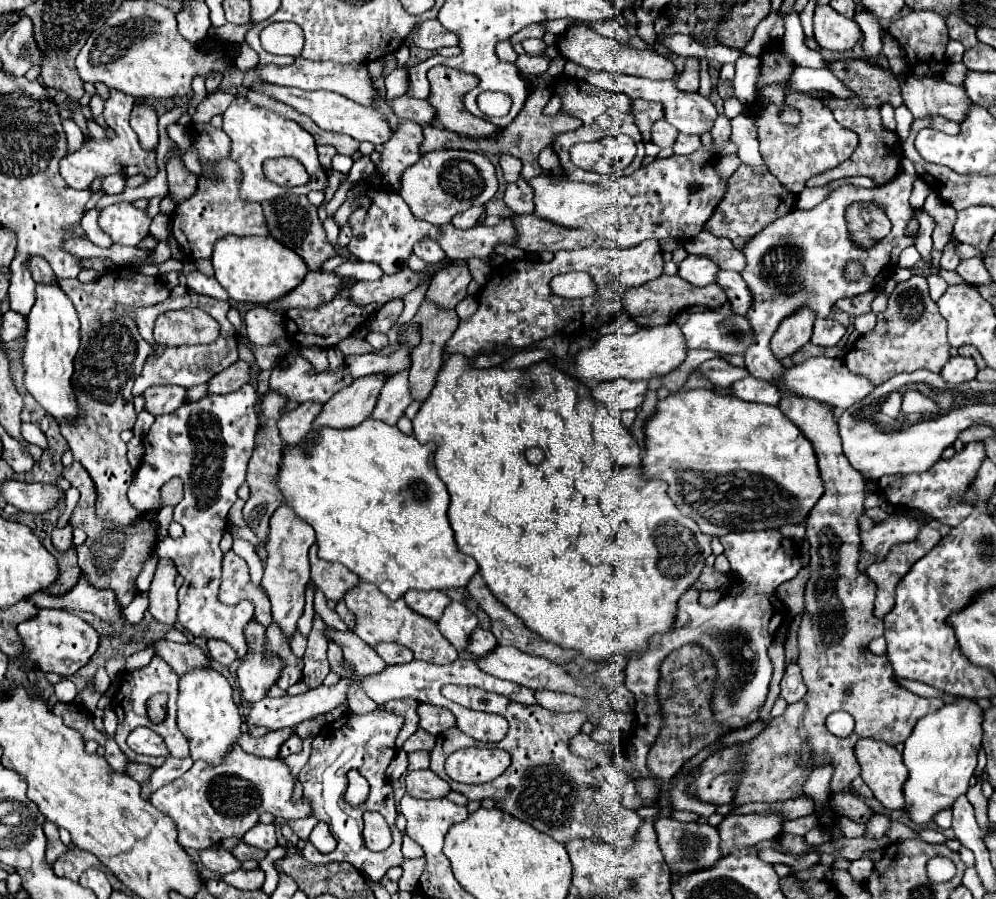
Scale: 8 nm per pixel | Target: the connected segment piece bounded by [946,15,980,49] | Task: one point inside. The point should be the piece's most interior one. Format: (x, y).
(960, 30)

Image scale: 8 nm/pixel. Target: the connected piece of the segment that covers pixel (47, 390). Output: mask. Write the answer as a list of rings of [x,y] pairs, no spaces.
[[[36,285],[36,303],[28,317],[26,347],[22,357],[22,363],[26,367],[24,387],[42,405],[42,409],[56,419],[58,425],[78,419],[78,405],[70,381],[74,373],[74,355],[80,345],[78,331],[80,321],[76,309],[66,293],[60,289],[60,285]]]

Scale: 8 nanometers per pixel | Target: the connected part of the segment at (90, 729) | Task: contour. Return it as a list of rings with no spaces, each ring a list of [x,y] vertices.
[[[72,701],[72,703],[56,703],[52,707],[52,713],[54,715],[60,715],[68,727],[76,729],[78,733],[82,733],[82,737],[86,741],[88,739],[94,739],[98,745],[104,745],[106,743],[106,737],[94,727],[92,713],[84,705],[76,703],[76,701]]]

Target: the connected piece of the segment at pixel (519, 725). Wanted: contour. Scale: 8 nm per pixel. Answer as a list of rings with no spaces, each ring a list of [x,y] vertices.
[[[445,685],[442,694],[454,703],[460,703],[470,709],[482,709],[488,713],[496,713],[500,717],[506,717],[508,721],[508,733],[502,741],[496,743],[496,747],[508,751],[512,755],[512,765],[504,775],[494,779],[486,785],[462,785],[446,777],[444,761],[450,753],[468,747],[479,746],[480,742],[472,737],[464,735],[460,729],[448,729],[446,733],[438,735],[436,747],[430,753],[430,769],[450,783],[450,787],[462,795],[466,795],[470,801],[482,801],[482,799],[494,799],[496,809],[506,811],[508,815],[530,823],[534,829],[550,835],[558,843],[566,843],[572,839],[592,839],[594,827],[590,825],[592,817],[600,809],[608,809],[616,805],[618,801],[608,801],[600,795],[600,779],[594,775],[594,763],[590,759],[574,755],[568,745],[574,735],[580,733],[580,727],[586,721],[586,713],[556,713],[548,711],[540,705],[520,705],[514,703],[502,695],[482,691],[477,687],[461,687],[457,685]]]

